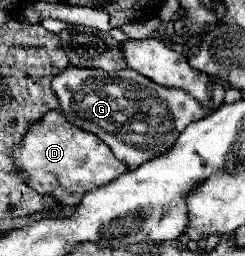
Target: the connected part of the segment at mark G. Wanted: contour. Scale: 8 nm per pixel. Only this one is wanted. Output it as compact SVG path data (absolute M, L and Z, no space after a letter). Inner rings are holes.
M67 66L51 80L51 88L65 118L75 128L101 138L113 150L115 158L123 160L129 170L135 170L143 162L161 156L173 146L173 142L189 124L205 118L223 104L225 88L217 82L211 86L209 104L199 104L193 96L189 96L189 92L159 86L131 68L121 68L119 72L123 72L123 78L101 68Z

